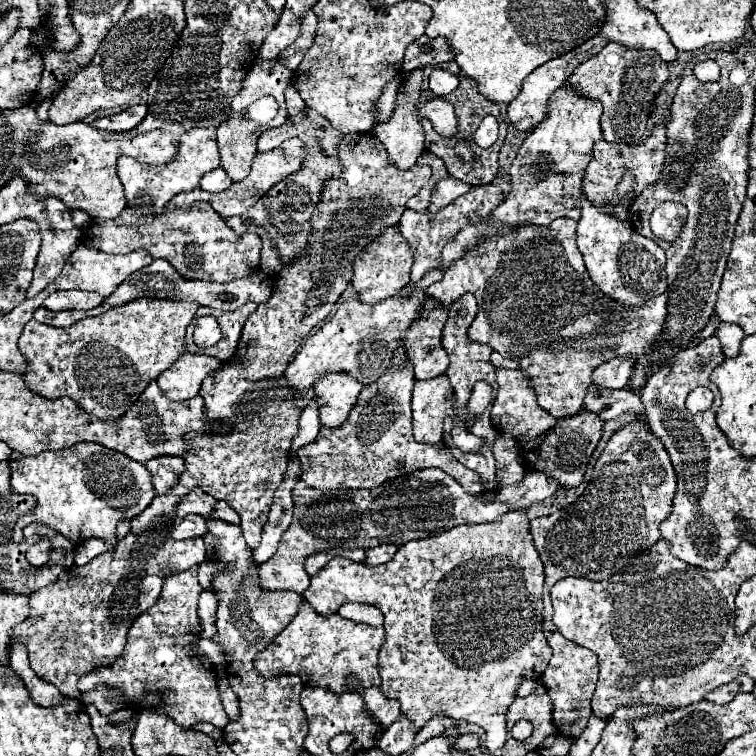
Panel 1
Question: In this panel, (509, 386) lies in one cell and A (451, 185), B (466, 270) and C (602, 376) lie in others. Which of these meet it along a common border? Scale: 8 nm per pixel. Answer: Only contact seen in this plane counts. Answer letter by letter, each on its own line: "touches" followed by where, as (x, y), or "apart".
A: apart
B: touches (536, 395)
C: apart

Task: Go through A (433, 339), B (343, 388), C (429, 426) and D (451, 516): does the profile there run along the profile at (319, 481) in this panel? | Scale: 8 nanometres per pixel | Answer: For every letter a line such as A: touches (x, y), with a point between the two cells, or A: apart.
A: touches (411, 364)
B: touches (347, 415)
C: touches (412, 421)
D: touches (395, 477)

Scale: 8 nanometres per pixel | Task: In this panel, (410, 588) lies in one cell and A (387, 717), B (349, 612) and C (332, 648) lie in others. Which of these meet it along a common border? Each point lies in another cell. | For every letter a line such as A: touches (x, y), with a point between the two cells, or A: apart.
A: touches (390, 697)
B: touches (367, 604)
C: touches (378, 656)

